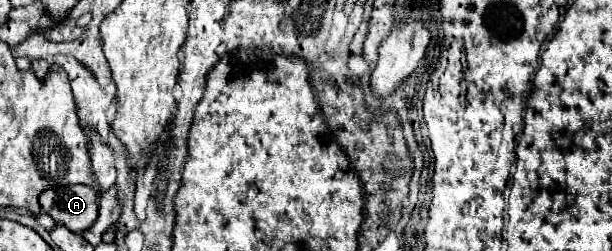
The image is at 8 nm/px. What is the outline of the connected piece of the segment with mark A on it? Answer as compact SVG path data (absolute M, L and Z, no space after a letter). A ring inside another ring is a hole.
M65 185L57 189L47 189L41 197L41 207L55 223L65 225L73 233L83 233L89 229L99 211L97 191L89 185Z

